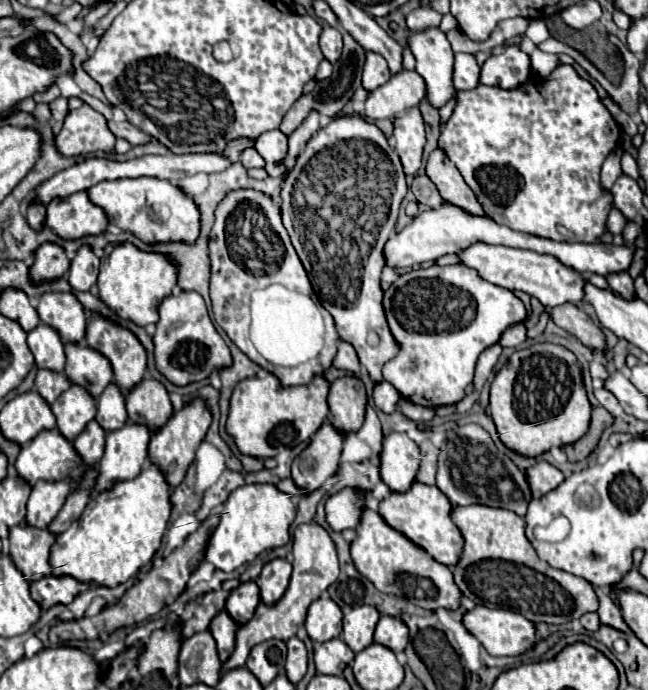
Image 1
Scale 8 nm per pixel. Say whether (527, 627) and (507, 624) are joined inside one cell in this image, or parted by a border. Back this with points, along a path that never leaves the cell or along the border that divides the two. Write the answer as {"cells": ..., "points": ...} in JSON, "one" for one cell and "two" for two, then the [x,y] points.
{"cells":"one","points":[[524,624]]}

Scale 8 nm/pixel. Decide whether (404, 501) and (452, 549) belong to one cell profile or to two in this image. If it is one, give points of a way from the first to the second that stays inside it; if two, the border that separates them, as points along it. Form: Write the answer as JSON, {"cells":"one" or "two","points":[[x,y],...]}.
{"cells":"one","points":[[419,509],[432,534]]}

